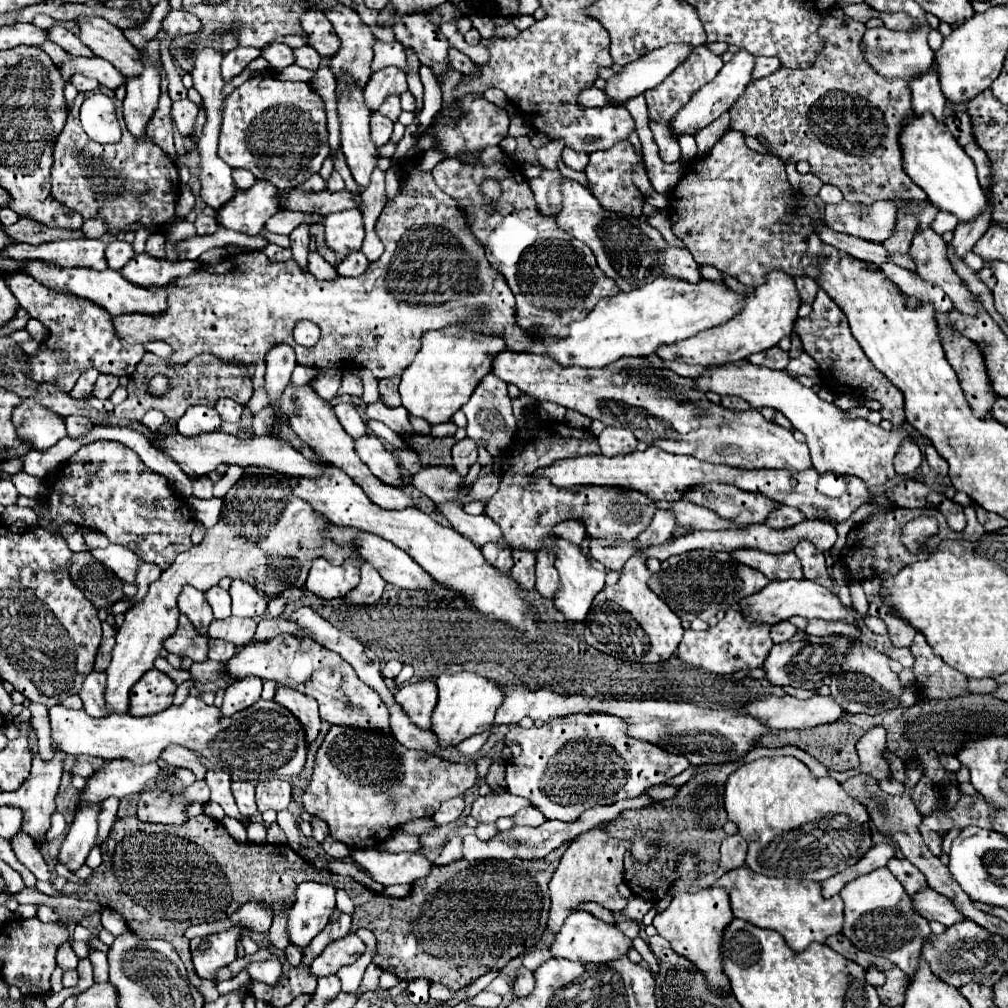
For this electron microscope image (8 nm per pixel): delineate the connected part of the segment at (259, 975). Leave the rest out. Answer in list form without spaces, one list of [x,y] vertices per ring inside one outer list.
[[[253,961],[245,965],[245,971],[253,981],[263,981],[267,985],[275,985],[281,977],[281,963],[279,961]]]

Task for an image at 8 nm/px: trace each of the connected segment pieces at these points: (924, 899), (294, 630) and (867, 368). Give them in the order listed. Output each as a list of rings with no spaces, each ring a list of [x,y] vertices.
[[[925,887],[921,893],[913,895],[913,907],[917,909],[917,913],[921,913],[921,917],[925,917],[927,921],[939,921],[945,927],[963,921],[965,917],[951,905],[951,901],[947,897],[941,897],[937,891],[933,891],[931,887]]]
[[[261,617],[257,631],[253,635],[255,637],[253,641],[269,641],[281,633],[289,633],[289,635],[301,637],[301,639],[313,639],[311,635],[305,635],[305,631],[297,623],[293,623],[285,617]]]
[[[823,289],[817,293],[811,307],[813,309],[805,319],[797,319],[795,329],[803,343],[805,353],[809,353],[815,359],[815,363],[819,365],[819,379],[821,379],[823,387],[827,387],[835,395],[851,393],[851,395],[879,401],[883,405],[883,409],[881,409],[883,419],[891,421],[895,427],[901,427],[905,423],[903,393],[897,391],[897,387],[893,383],[889,383],[889,379],[871,365],[869,357],[865,357],[863,349],[851,337],[849,325],[845,321],[845,313],[841,313],[839,305]]]

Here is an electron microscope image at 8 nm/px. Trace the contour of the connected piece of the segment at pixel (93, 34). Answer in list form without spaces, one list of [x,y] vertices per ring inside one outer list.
[[[79,17],[81,41],[95,53],[109,61],[123,77],[135,77],[141,73],[141,61],[137,61],[137,49],[125,39],[123,31],[99,17]]]

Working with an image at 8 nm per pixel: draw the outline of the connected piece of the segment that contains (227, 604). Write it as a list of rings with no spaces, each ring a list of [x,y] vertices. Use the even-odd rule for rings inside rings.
[[[211,587],[209,591],[205,591],[205,599],[211,605],[215,619],[225,619],[231,615],[231,597],[225,589]]]

